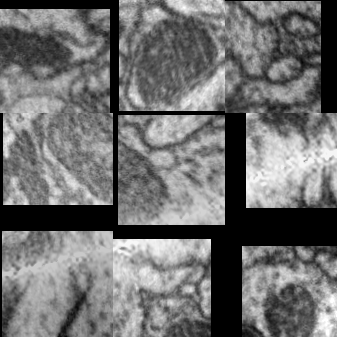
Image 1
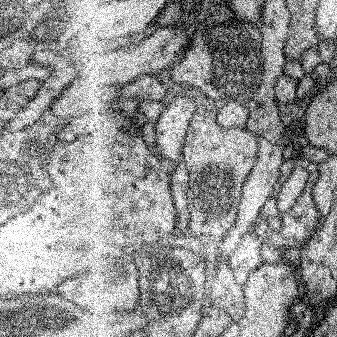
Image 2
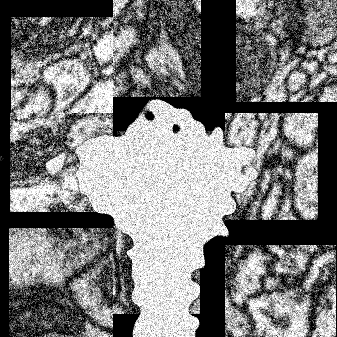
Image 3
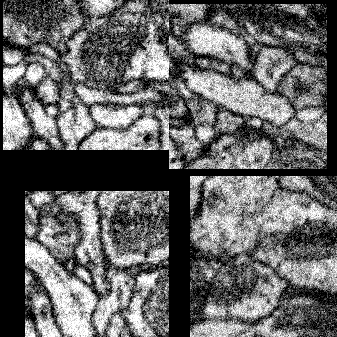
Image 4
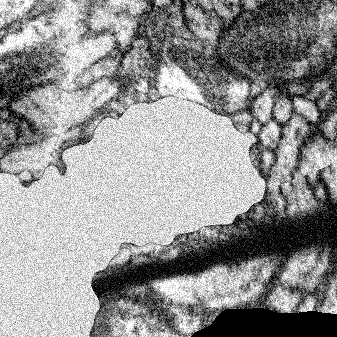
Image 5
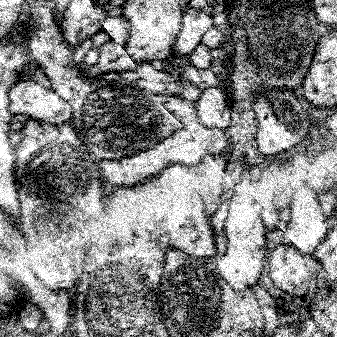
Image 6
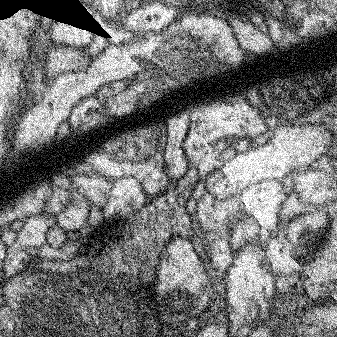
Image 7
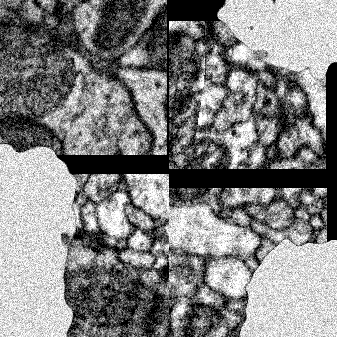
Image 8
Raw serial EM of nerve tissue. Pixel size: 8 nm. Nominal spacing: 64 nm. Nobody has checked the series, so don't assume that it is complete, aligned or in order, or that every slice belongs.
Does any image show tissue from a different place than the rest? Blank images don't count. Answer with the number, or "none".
1

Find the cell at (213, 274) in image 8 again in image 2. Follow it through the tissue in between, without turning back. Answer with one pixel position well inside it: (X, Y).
(123, 17)

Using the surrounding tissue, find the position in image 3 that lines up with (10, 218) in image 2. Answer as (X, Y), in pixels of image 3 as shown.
(21, 186)

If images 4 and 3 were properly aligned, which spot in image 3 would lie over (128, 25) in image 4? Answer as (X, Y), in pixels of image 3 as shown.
(176, 22)

